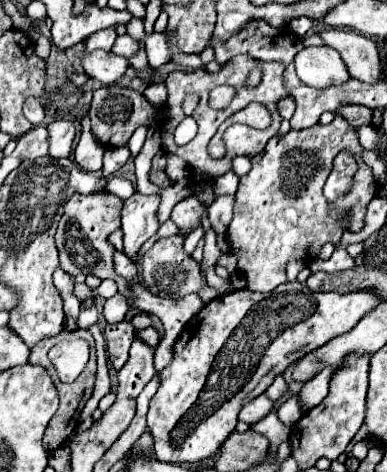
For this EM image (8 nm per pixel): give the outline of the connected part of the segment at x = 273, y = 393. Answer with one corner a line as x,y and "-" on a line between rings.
279,374
279,378
275,378
273,380
273,384
265,390
265,394
271,398
271,400
279,400
283,394
285,394
285,390
287,390
287,384
285,384
285,380
281,378
281,374

